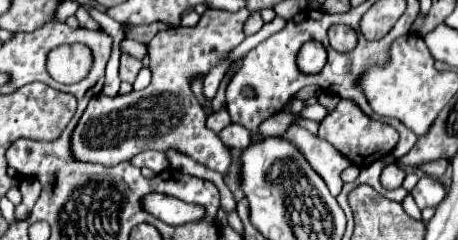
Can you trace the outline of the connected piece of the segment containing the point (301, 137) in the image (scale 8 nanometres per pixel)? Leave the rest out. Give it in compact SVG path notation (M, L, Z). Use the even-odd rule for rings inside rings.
M289 125L289 129L285 133L281 133L279 137L289 141L295 149L299 149L299 153L307 159L307 163L327 183L331 195L337 197L337 193L343 187L343 181L339 175L343 169L347 169L351 165L349 159L339 155L339 151L335 151L335 147L331 147L327 141L303 131L303 127L299 127L299 125Z

